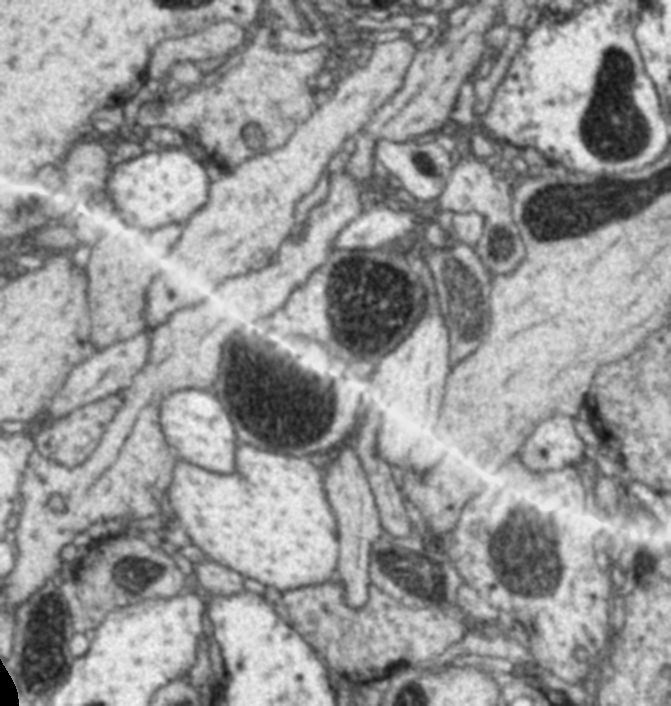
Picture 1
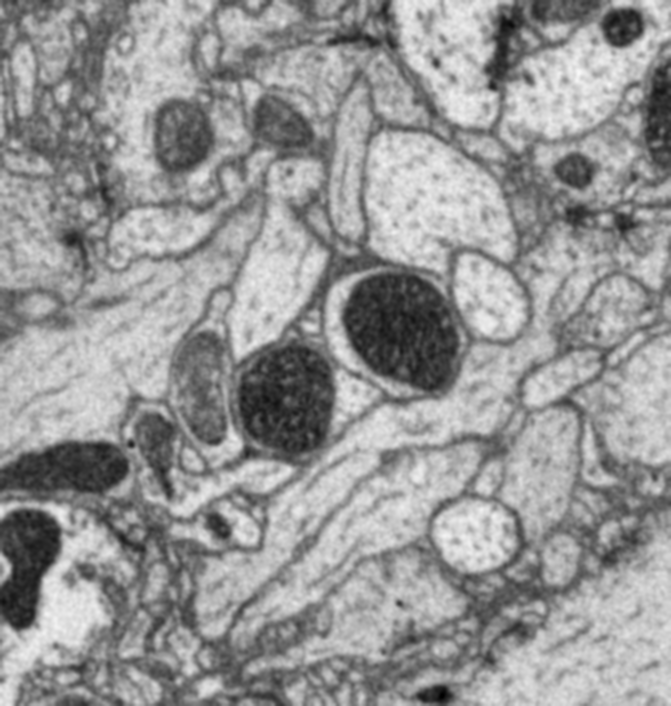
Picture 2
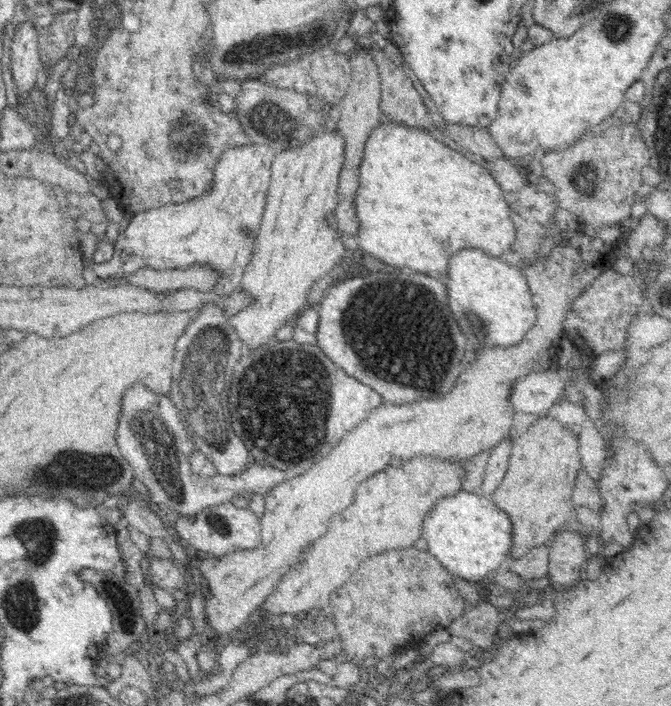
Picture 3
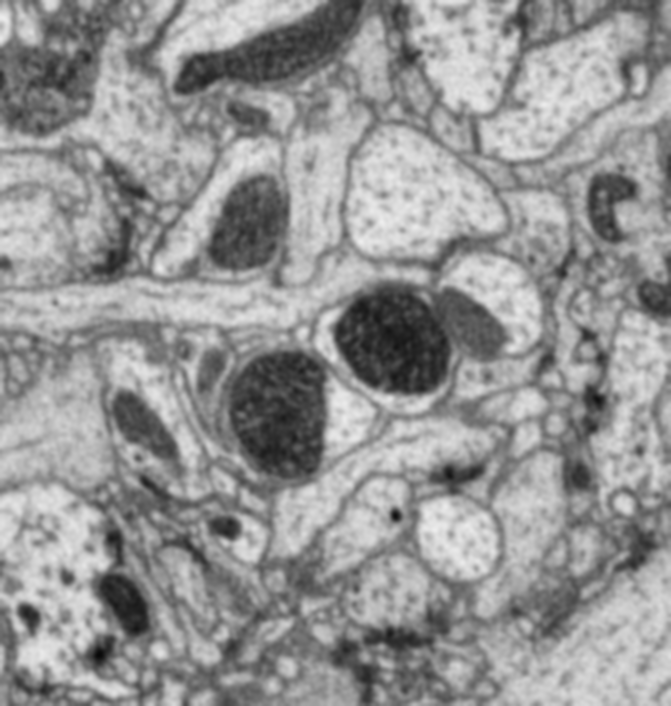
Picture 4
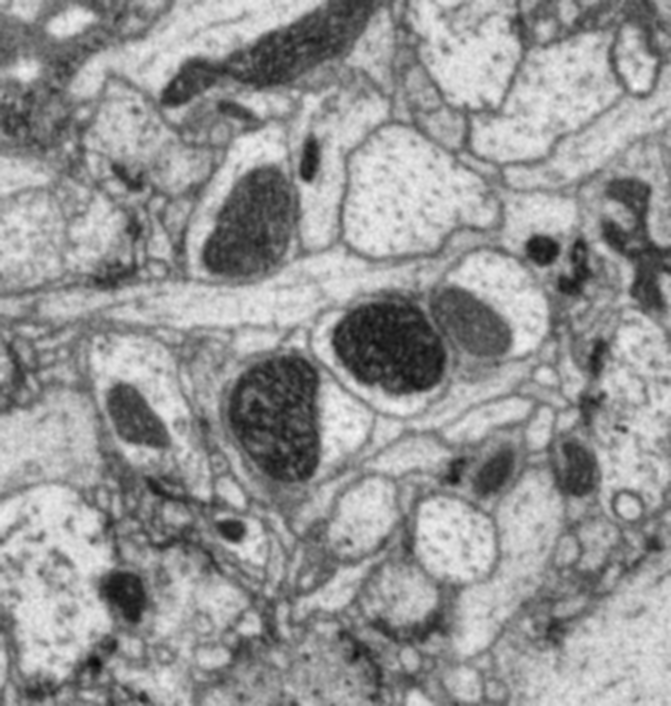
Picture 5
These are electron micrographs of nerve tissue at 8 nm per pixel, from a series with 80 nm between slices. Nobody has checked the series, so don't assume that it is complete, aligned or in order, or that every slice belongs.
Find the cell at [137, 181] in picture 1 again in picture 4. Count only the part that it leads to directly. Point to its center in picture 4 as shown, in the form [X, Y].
[459, 540]

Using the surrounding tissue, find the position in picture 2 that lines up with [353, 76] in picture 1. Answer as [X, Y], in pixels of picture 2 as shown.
[278, 621]

